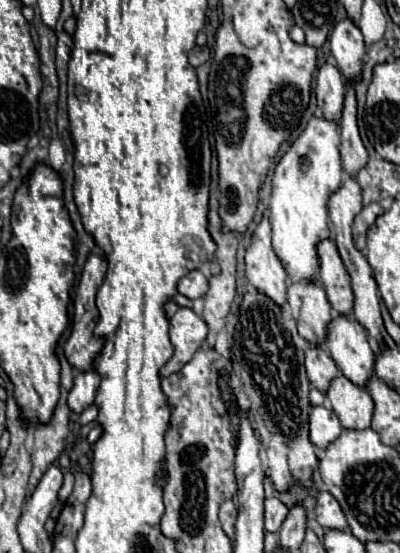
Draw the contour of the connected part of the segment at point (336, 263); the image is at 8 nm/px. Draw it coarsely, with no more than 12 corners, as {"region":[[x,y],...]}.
{"region":[[333,239],[317,243],[319,279],[337,313],[351,313],[351,277]]}

